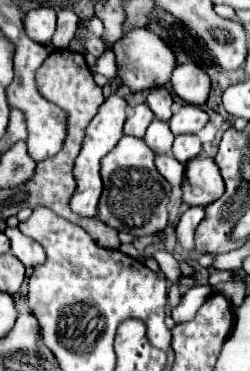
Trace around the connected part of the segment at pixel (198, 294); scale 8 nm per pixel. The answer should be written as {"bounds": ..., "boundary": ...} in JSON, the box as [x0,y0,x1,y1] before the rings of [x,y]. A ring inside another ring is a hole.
{"bounds":[171,285,211,323],"boundary":[[[195,285],[187,289],[187,293],[181,297],[181,303],[171,311],[171,317],[175,323],[185,323],[187,319],[193,319],[199,307],[205,303],[205,299],[211,295],[209,285]]]}

